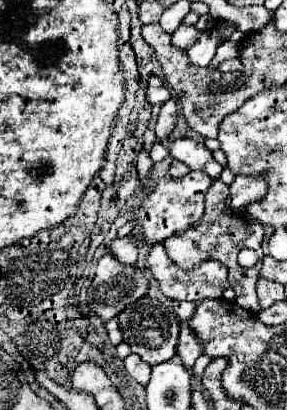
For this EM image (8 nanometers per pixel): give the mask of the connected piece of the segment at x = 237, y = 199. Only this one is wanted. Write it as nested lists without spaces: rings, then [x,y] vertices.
[[[235,177],[235,181],[229,185],[229,207],[243,207],[249,201],[257,201],[261,195],[265,195],[267,183],[261,181],[261,177]]]

